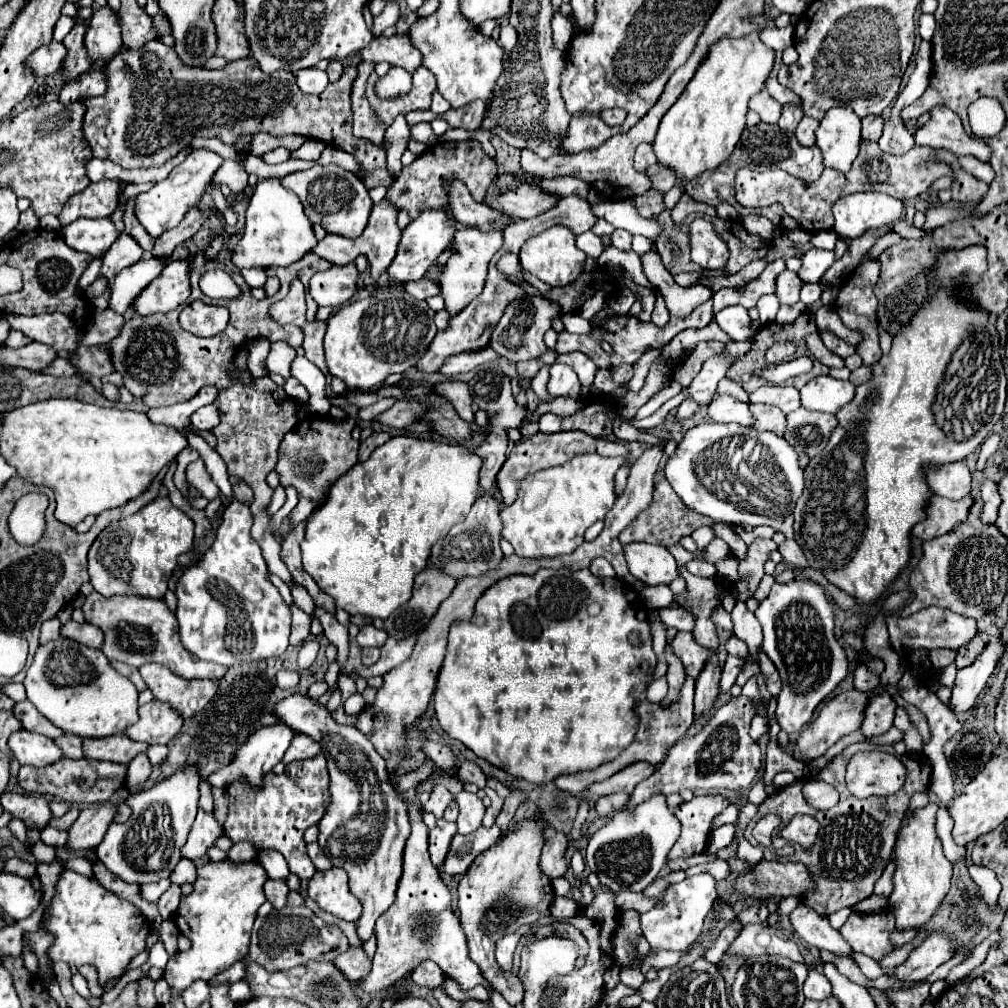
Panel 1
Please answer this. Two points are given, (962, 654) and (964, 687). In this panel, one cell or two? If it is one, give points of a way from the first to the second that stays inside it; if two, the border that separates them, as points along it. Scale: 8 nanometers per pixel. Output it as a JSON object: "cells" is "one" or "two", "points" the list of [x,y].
{"cells":"two","points":[[958,670],[964,669],[965,667],[972,665],[977,660],[977,657],[980,656],[980,654],[984,651],[986,643]]}

